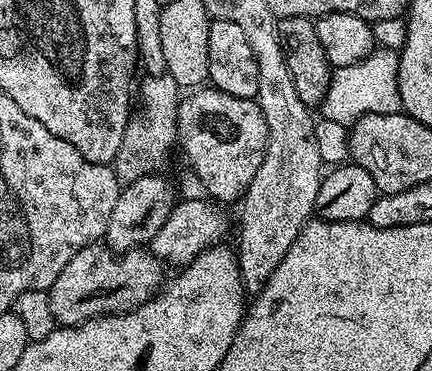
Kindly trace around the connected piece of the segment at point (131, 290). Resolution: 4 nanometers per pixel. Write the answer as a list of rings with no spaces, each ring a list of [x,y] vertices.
[[[100,242],[87,244],[82,250],[78,250],[78,254],[74,254],[74,258],[70,258],[70,262],[66,262],[62,274],[58,274],[58,278],[54,278],[54,282],[48,287],[50,311],[54,313],[56,323],[60,326],[85,324],[86,321],[99,316],[128,312],[131,308],[142,306],[160,291],[166,280],[164,271],[166,268],[161,260],[151,250],[145,250],[143,247],[131,248],[129,252],[121,254]]]

